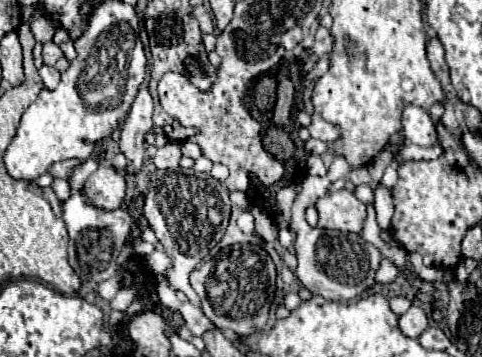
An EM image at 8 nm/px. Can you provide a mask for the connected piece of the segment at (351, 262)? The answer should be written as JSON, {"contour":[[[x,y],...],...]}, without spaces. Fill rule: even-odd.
{"contour":[[[337,156],[327,172],[325,178],[319,176],[307,176],[303,180],[303,192],[297,196],[297,202],[293,204],[293,216],[289,228],[295,232],[295,250],[299,266],[295,270],[299,282],[311,292],[319,294],[325,300],[343,302],[351,300],[359,294],[363,294],[367,288],[375,284],[375,272],[381,262],[381,252],[363,240],[361,234],[345,234],[335,230],[323,230],[323,228],[311,228],[305,220],[305,208],[314,205],[317,198],[327,194],[327,186],[341,178],[341,156]]]}

